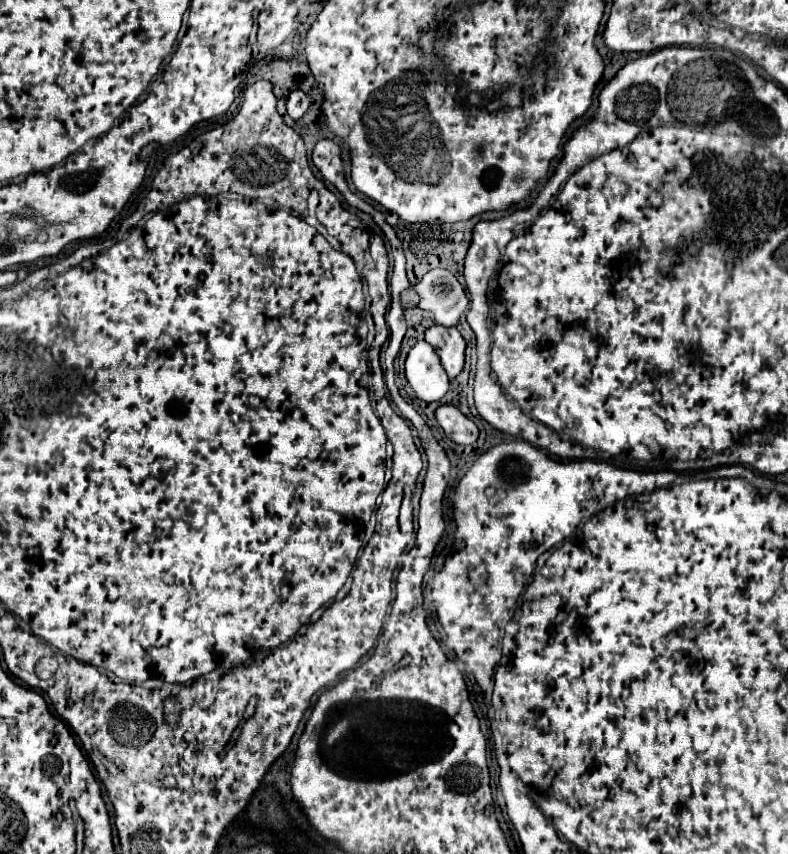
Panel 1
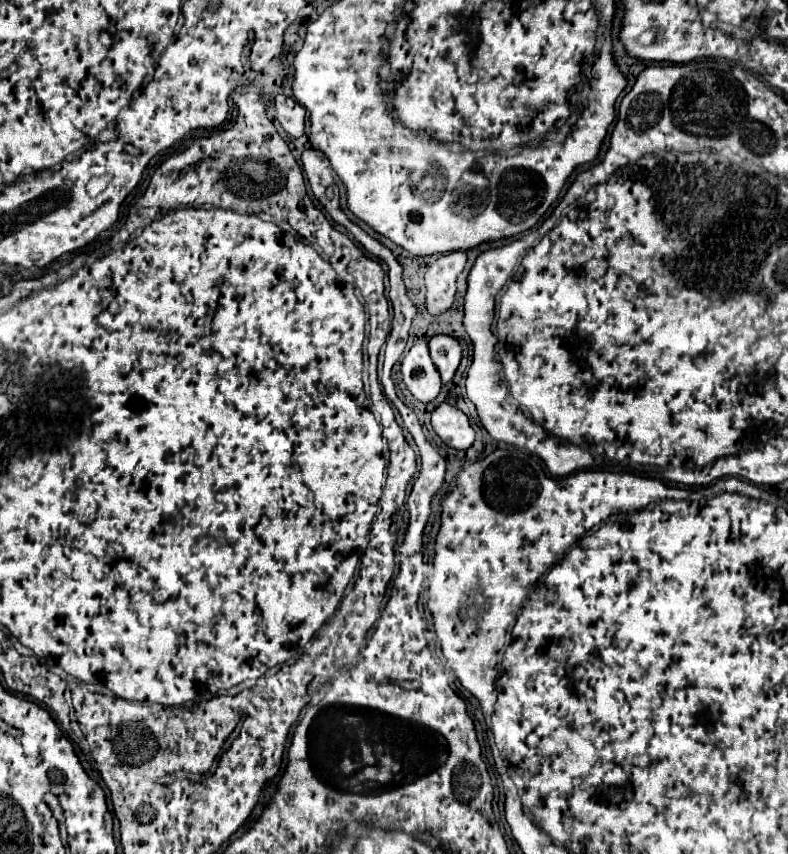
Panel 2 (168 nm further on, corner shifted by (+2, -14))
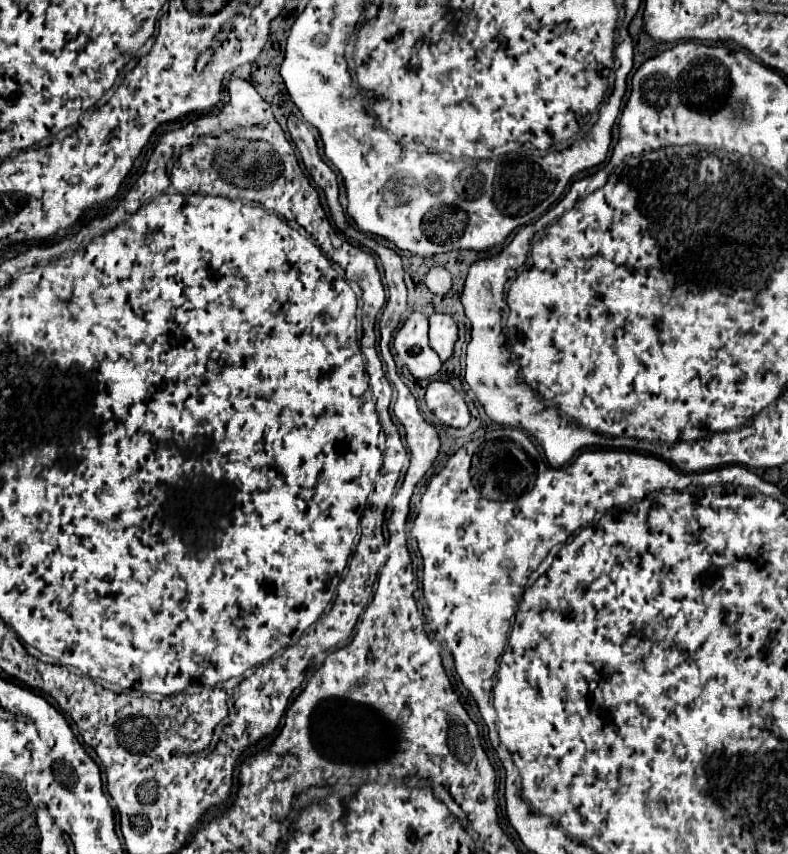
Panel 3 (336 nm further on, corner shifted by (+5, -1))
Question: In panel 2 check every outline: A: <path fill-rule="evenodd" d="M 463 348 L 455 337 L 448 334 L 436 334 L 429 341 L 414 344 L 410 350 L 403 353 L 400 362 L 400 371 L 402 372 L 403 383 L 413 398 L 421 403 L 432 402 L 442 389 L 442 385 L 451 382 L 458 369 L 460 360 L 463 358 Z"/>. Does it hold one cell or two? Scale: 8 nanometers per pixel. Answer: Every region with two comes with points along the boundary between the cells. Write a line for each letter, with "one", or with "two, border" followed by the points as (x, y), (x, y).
A: two, border (427, 342), (429, 356), (443, 383)

